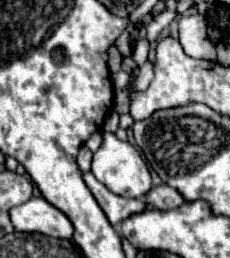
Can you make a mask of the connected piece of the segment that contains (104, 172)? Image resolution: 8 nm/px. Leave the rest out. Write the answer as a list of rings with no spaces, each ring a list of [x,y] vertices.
[[[101,131],[103,135],[103,143],[101,147],[95,151],[93,155],[93,167],[91,167],[91,173],[107,187],[111,189],[113,193],[121,195],[121,197],[133,197],[133,199],[139,199],[143,195],[149,193],[151,189],[151,175],[149,175],[149,169],[143,161],[143,157],[139,155],[139,151],[127,143],[127,141],[119,141],[113,133],[109,131]]]

